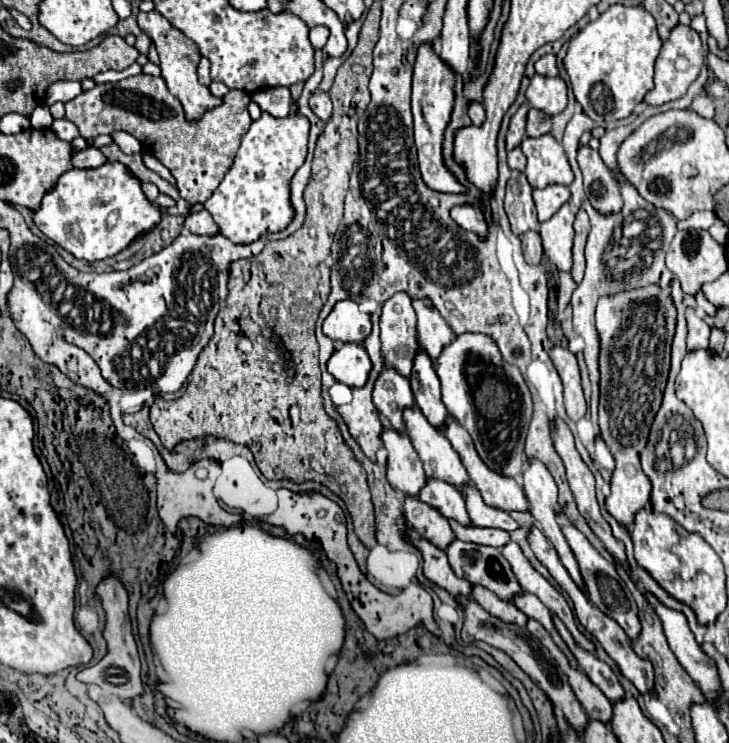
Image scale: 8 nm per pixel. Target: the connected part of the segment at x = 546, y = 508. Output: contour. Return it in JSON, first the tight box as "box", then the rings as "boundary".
{"box":[523,461,585,591],"boundary":[[[529,461],[529,469],[523,473],[523,491],[529,499],[529,511],[539,521],[547,539],[555,545],[561,563],[569,569],[569,575],[585,591],[577,561],[569,549],[561,525],[557,521],[557,485],[541,461]]]}

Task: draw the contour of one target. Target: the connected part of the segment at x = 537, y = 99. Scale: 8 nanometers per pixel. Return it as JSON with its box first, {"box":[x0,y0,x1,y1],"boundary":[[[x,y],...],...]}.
{"box":[525,75,567,115],"boundary":[[[535,75],[525,95],[531,107],[547,115],[557,115],[567,107],[567,85],[561,77]]]}

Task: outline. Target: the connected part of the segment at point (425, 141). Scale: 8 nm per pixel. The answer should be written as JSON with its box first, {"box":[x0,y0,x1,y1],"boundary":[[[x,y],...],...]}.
{"box":[411,43,465,193],"boundary":[[[421,43],[417,51],[415,71],[413,71],[413,97],[411,97],[413,119],[415,119],[415,145],[419,153],[419,169],[421,169],[423,181],[429,185],[429,189],[443,191],[443,193],[461,193],[465,189],[445,169],[443,159],[441,159],[441,141],[443,141],[443,131],[449,123],[451,109],[453,109],[455,83],[457,83],[455,71],[433,51],[433,45]]]}

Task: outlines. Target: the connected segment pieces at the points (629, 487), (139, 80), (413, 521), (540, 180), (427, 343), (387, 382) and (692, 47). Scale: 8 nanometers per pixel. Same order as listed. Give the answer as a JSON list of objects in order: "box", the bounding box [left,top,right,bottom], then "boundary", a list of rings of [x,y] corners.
[{"box":[597,287,675,529],"boundary":[[[659,287],[627,291],[623,295],[615,295],[609,299],[601,297],[597,303],[597,331],[601,335],[599,425],[601,425],[601,435],[607,443],[607,447],[611,449],[611,453],[617,459],[617,467],[615,467],[613,479],[611,479],[611,495],[605,501],[605,509],[625,529],[629,529],[633,525],[637,511],[641,511],[651,499],[651,481],[641,471],[639,449],[643,449],[647,445],[649,427],[661,405],[661,393],[665,389],[665,381],[669,375],[669,345],[671,345],[673,329],[675,329],[673,305],[671,305],[671,299],[663,291],[659,291]]]},{"box":[65,73,251,203],"boundary":[[[139,73],[117,83],[95,85],[73,101],[67,101],[65,119],[73,121],[79,135],[85,139],[95,139],[101,133],[111,135],[115,131],[131,133],[171,171],[177,181],[179,195],[187,203],[205,203],[219,187],[221,177],[229,171],[241,137],[251,125],[247,111],[249,101],[251,97],[245,91],[231,89],[219,107],[207,111],[201,119],[187,121],[179,99],[169,93],[163,77]]]},{"box":[403,495,455,549],"boundary":[[[411,495],[405,497],[403,509],[405,509],[407,523],[419,537],[431,541],[433,545],[437,545],[441,549],[445,549],[449,545],[449,541],[455,539],[455,535],[449,527],[449,521],[439,513],[439,509],[425,505],[423,501],[419,501],[417,497],[411,497]]]},{"box":[521,135,573,187],"boundary":[[[553,135],[525,137],[521,151],[527,157],[525,175],[531,187],[547,187],[553,183],[569,185],[573,181],[573,171],[565,157],[563,145]]]},{"box":[413,297,455,359],"boundary":[[[429,297],[415,299],[413,307],[417,313],[419,343],[433,359],[433,357],[437,357],[437,353],[441,353],[441,345],[447,345],[455,335]]]},{"box":[373,365,415,431],"boundary":[[[385,365],[373,385],[373,403],[393,429],[405,431],[401,409],[415,403],[409,377],[401,375],[393,365]]]},{"box":[645,25,705,105],"boundary":[[[677,25],[671,31],[669,39],[663,43],[661,53],[655,61],[655,87],[645,95],[645,101],[649,105],[663,105],[667,101],[673,101],[673,99],[679,99],[681,95],[685,95],[687,87],[699,75],[703,61],[705,61],[705,49],[703,49],[699,33],[687,25]]]}]

